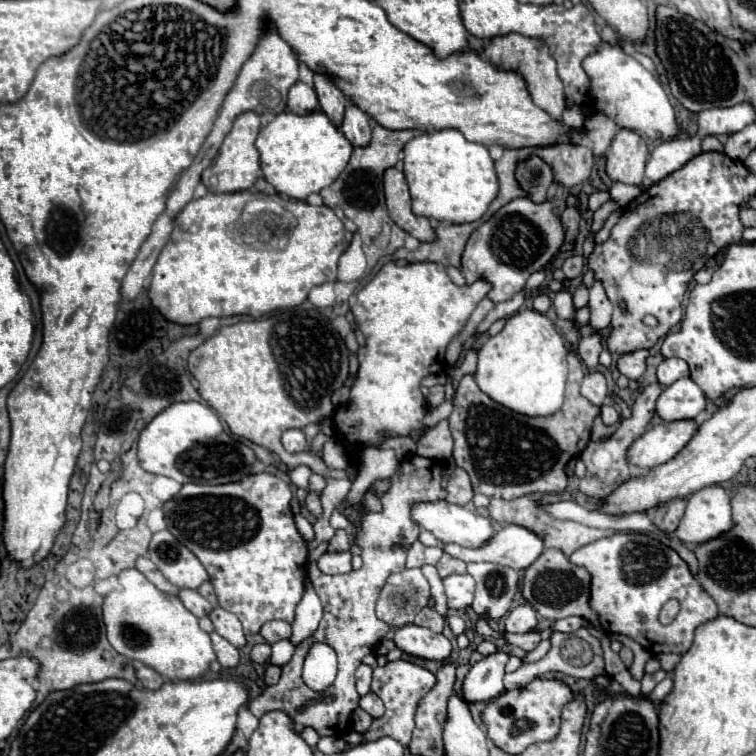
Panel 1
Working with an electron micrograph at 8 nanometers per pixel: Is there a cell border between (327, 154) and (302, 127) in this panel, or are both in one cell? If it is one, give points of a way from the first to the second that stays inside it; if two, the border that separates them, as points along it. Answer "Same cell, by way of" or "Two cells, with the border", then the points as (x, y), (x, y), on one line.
Same cell, by way of (318, 139)

